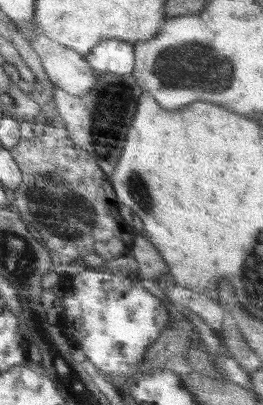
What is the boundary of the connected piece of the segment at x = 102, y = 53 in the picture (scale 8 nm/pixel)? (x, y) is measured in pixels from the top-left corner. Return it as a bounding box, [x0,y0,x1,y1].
[87,39,135,75]

